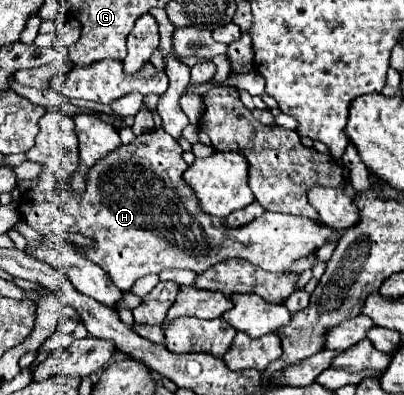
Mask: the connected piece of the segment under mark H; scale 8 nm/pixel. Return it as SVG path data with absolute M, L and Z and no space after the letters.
M48 111L40 117L38 125L40 133L36 137L36 145L26 153L26 159L42 165L42 171L38 175L36 185L28 189L20 199L22 219L40 235L56 235L60 239L66 239L66 235L70 233L80 233L84 237L90 237L94 245L90 249L78 249L78 251L88 261L102 267L116 283L116 287L122 291L128 291L136 283L136 279L150 273L160 273L164 269L176 267L176 269L190 269L196 275L200 275L210 267L214 267L216 263L236 257L250 261L252 265L258 265L264 271L282 273L298 257L304 257L314 249L320 249L334 233L334 229L318 225L308 217L296 217L288 213L284 215L264 211L260 217L242 227L228 227L226 219L204 213L200 209L196 193L182 179L182 173L188 167L188 163L182 159L182 147L164 129L154 129L150 133L138 135L132 143L120 145L104 159L100 159L86 177L86 193L76 197L68 193L66 195L56 193L56 181L64 181L70 173L74 173L74 169L78 169L78 139L74 133L74 121L62 111Z

